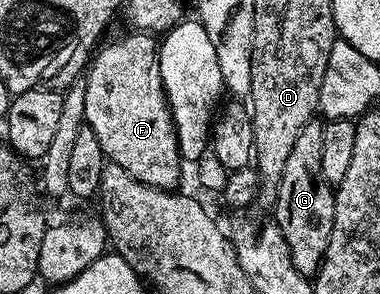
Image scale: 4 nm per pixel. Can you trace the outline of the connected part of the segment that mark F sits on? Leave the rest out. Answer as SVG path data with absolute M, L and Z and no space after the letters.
M127 30L124 36L109 41L102 48L103 45L92 55L85 72L83 118L86 127L97 134L97 142L101 142L101 150L110 163L121 166L121 170L137 178L137 182L164 190L174 189L179 180L181 157L171 112L163 112L163 107L167 105L167 95L163 89L156 37L149 32Z

